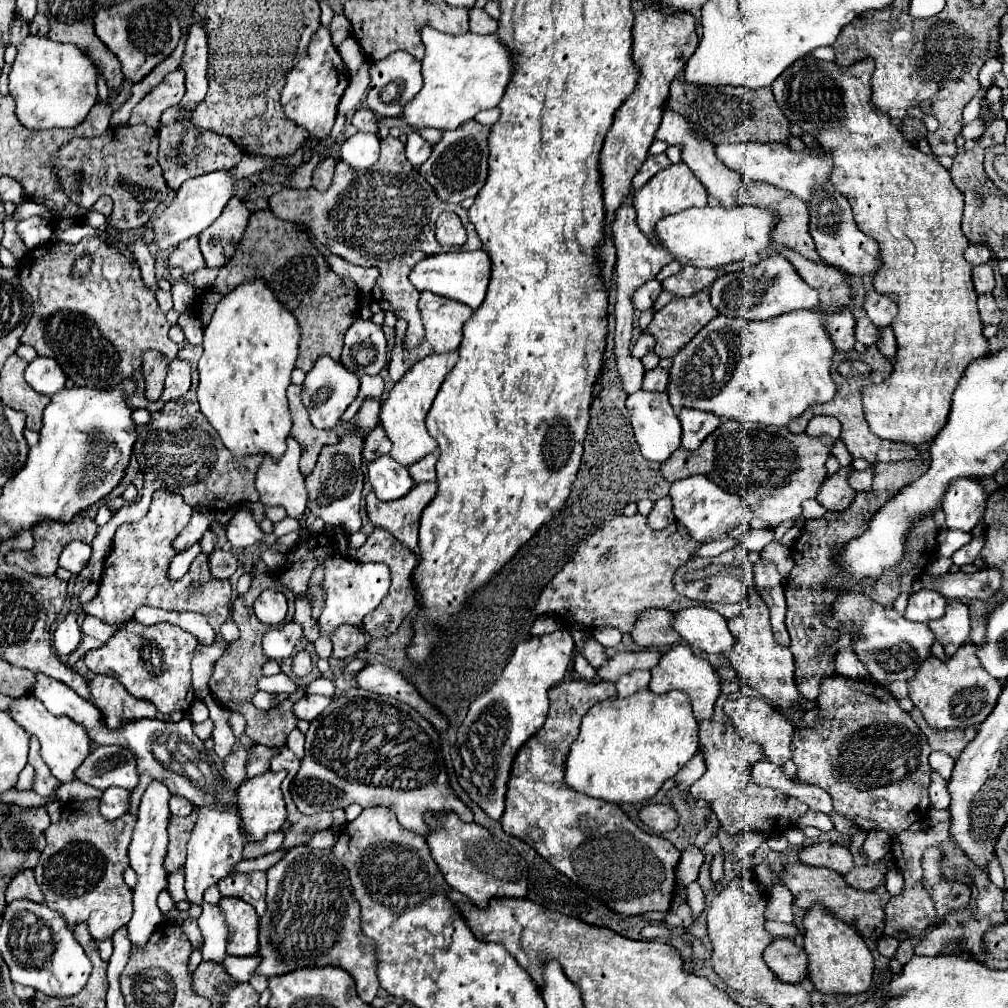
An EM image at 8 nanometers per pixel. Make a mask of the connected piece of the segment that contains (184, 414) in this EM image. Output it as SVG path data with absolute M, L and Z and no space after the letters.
M185 344L179 350L177 358L191 362L192 384L189 392L179 400L167 402L161 412L151 414L149 424L137 426L137 442L135 442L133 452L137 456L137 462L139 462L139 468L141 468L141 474L145 480L143 496L139 496L129 506L123 506L119 512L113 514L113 518L103 528L99 528L97 538L91 542L93 554L87 564L91 568L93 582L99 582L99 578L101 578L101 566L105 562L105 554L109 554L109 546L111 546L115 530L125 522L141 520L149 510L155 490L177 492L185 498L185 502L189 506L193 506L193 508L211 506L213 512L229 510L243 502L253 504L259 500L259 494L255 490L255 472L257 472L259 464L263 462L263 456L259 456L259 454L247 456L241 460L241 464L237 464L233 460L233 454L223 446L219 434L213 430L213 426L209 426L207 418L201 414L197 400L197 387L199 382L198 362L202 354L202 345Z

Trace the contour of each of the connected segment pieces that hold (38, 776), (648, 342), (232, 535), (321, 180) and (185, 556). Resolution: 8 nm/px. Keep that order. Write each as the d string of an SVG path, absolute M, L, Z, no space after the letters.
M31 736L31 750L29 750L29 764L35 768L35 782L33 790L39 792L39 796L45 796L49 800L55 800L55 792L61 786L61 782L49 772L47 764L39 756L39 740Z
M643 332L643 334L639 336L639 340L635 342L631 354L633 354L635 358L643 358L647 352L653 350L653 346L655 346L655 338L653 338L651 334L645 334L645 332Z
M239 508L231 522L225 528L225 536L233 548L247 548L263 538L263 532L259 530L257 522L253 520L253 514L245 508Z
M325 158L317 164L315 172L313 172L313 188L317 190L325 190L333 178L333 168L335 168L337 160L335 158Z
M193 544L189 550L185 550L183 554L177 554L175 558L173 558L173 562L169 564L169 578L171 580L179 580L187 570L189 570L189 564L191 564L191 560L199 554L201 550L199 550L199 544Z

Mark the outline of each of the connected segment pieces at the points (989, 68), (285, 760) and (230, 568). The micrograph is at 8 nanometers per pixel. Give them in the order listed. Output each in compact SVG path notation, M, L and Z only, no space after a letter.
M997 57L989 59L984 66L981 68L979 73L979 83L982 88L988 90L990 85L995 80L995 75L999 72L999 67L993 65L992 63L1000 63L1001 61Z
M283 746L283 748L279 750L279 754L277 754L277 756L273 758L273 762L271 762L271 770L273 770L273 772L287 770L287 776L285 776L285 780L283 780L281 790L289 790L289 782L291 782L293 776L297 774L297 768L299 768L299 760L295 758L295 754L293 754L287 746Z
M215 548L209 554L209 570L211 570L211 576L217 578L217 580L231 578L237 570L237 558L231 552Z

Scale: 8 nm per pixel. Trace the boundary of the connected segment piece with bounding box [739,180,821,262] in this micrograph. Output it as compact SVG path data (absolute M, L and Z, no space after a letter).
M741 182L741 194L739 194L739 202L741 204L747 204L747 206L765 206L765 208L771 208L775 214L777 214L777 226L773 226L771 230L771 238L791 250L797 250L801 252L805 258L813 260L813 262L821 262L817 250L815 250L815 244L813 244L813 238L809 236L809 214L807 214L807 206L803 200L795 198L793 194L785 192L785 190L779 190L775 186L769 186L769 184L761 184L761 182Z

